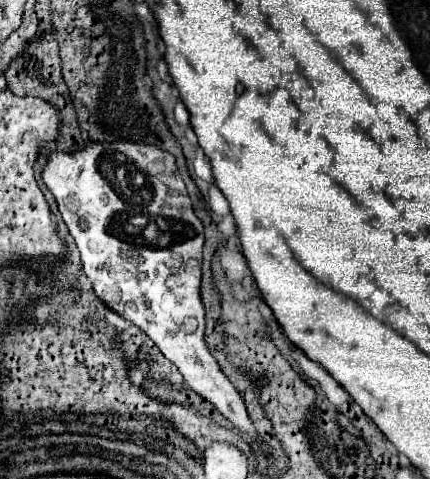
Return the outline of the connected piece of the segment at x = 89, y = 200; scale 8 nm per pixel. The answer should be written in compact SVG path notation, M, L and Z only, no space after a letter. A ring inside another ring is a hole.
M89 141L81 151L75 151L75 153L65 153L65 151L53 151L49 157L47 157L47 163L43 167L43 183L47 185L47 189L53 193L55 201L57 201L57 207L59 207L59 213L71 233L71 237L75 239L75 245L81 253L81 265L83 265L83 273L87 275L87 279L91 281L93 285L93 291L95 295L109 307L113 309L115 313L119 313L121 317L125 317L127 321L131 321L133 325L137 325L141 331L147 333L147 337L161 349L161 353L177 365L177 369L181 371L187 387L191 387L195 393L199 393L201 397L209 399L217 409L219 413L231 423L231 427L235 427L237 431L243 431L247 435L257 435L255 433L255 427L245 411L245 405L243 405L243 399L241 395L237 393L237 389L231 385L231 381L223 375L221 367L217 365L217 361L213 359L213 355L209 353L207 345L205 345L205 309L203 309L203 303L201 303L201 295L199 295L199 283L201 283L201 251L203 251L203 223L195 217L193 213L193 207L191 207L191 199L187 197L187 189L185 189L185 183L177 171L177 165L175 165L175 157L155 145L149 145L149 143L135 143L135 141L105 141L105 143L99 143L99 141Z

